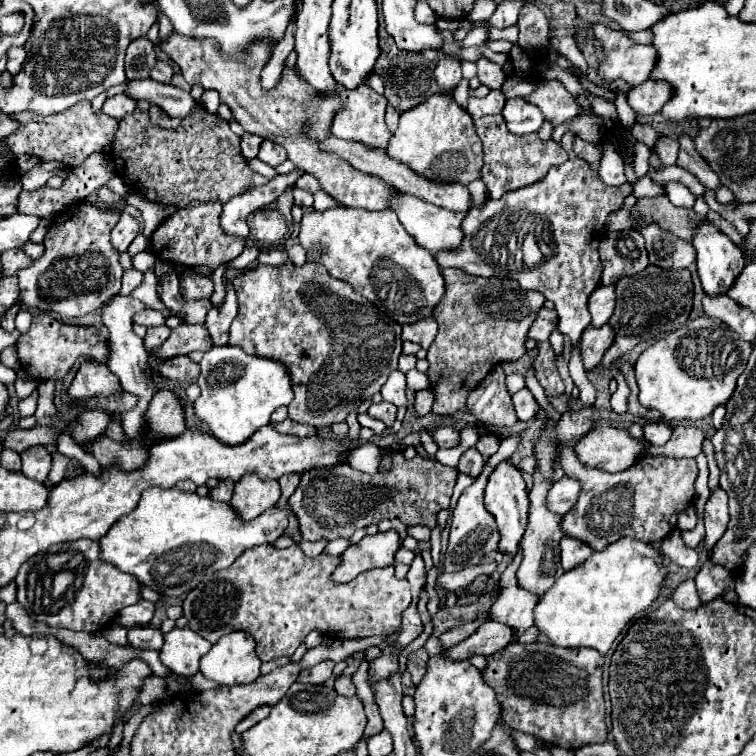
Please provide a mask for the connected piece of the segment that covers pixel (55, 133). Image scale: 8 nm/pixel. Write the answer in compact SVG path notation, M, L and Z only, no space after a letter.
M90 102L74 104L72 108L52 114L52 116L36 116L32 112L20 112L16 114L16 120L20 120L20 128L8 136L8 148L12 148L12 154L22 156L40 156L44 162L48 160L60 160L64 166L80 166L90 154L102 152L102 148L114 140L118 122L104 112L92 112Z

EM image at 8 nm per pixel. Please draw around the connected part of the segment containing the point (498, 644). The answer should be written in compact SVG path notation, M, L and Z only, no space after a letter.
M484 622L472 636L468 636L466 640L462 640L460 644L448 648L442 656L460 662L466 660L474 654L482 654L482 656L492 656L494 652L502 650L506 644L510 644L514 640L512 630L506 624L496 624L496 622Z

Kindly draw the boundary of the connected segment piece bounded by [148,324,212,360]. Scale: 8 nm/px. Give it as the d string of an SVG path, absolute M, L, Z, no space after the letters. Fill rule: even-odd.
M180 324L172 330L172 334L168 336L168 340L150 350L150 358L158 358L158 360L170 360L174 356L182 356L182 354L190 354L194 350L200 352L208 352L212 348L212 338L208 336L208 330L204 326L192 326L192 324Z

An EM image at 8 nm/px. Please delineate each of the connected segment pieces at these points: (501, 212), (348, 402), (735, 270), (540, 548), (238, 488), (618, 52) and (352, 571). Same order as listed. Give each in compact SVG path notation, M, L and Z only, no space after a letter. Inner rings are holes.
M582 158L568 160L560 166L552 166L544 180L516 190L508 192L508 196L502 196L498 200L486 200L480 206L470 208L468 216L462 222L462 242L454 250L444 250L436 254L436 262L440 268L460 268L474 276L506 276L516 280L524 290L536 290L544 294L548 300L554 302L556 312L560 316L558 328L562 334L566 334L572 342L572 358L570 358L570 376L574 384L580 388L580 400L588 406L594 404L596 390L586 378L586 370L582 366L582 360L578 356L578 340L584 332L584 328L590 324L590 314L586 308L588 296L596 286L600 286L600 258L598 258L598 242L604 232L606 216L614 210L618 210L624 202L624 198L632 192L630 184L622 186L606 186L600 184L600 178L590 168L590 164ZM528 238L534 240L536 246L530 246Z
M290 260L282 266L260 264L230 282L238 296L238 316L230 326L228 344L242 348L250 356L268 358L286 366L294 388L294 400L288 404L290 420L316 428L344 422L346 416L362 404L362 394L364 400L370 400L372 394L380 392L388 374L398 368L402 326L380 312L372 302L356 296L348 282L330 276L324 266L308 262L302 268L294 268Z
M708 220L694 224L692 230L694 230L692 244L696 248L696 266L698 266L698 276L704 286L704 292L710 296L726 294L726 290L732 286L732 280L736 280L736 276L742 272L746 264L746 260L742 258L744 256L742 250L736 244L732 244L732 240Z
M542 436L536 442L536 458L538 458L538 472L534 474L534 486L530 490L530 516L528 516L528 526L526 526L526 534L524 534L524 558L522 564L516 572L516 580L518 586L522 590L528 590L536 596L542 596L554 582L556 578L560 578L560 574L564 572L560 566L560 540L562 540L562 532L560 532L560 518L552 512L548 512L546 508L546 492L550 488L550 476L552 476L552 462L554 462L554 454L556 454L556 446L558 442L554 442L550 436Z
M246 476L234 486L234 496L230 500L232 510L240 520L254 520L264 510L274 508L280 500L280 486L276 480L262 482L258 476Z
M594 24L592 30L594 38L602 44L604 60L598 66L598 76L606 86L616 80L638 86L648 78L650 68L656 64L656 50L652 46L636 44L604 24Z
M396 530L364 536L358 544L346 548L346 552L340 556L340 564L334 568L330 578L334 582L350 582L362 572L390 566L394 562L398 542L400 538Z

